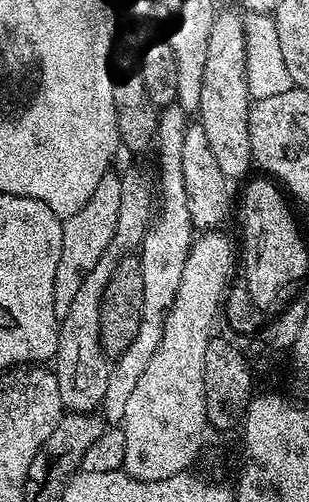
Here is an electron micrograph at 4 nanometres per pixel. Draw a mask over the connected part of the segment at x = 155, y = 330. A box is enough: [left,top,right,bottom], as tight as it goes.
[101,104,196,424]

